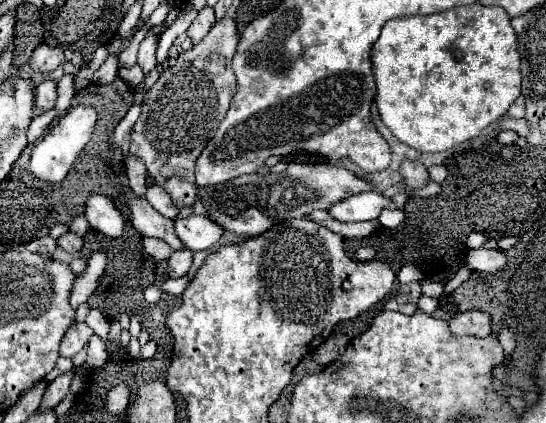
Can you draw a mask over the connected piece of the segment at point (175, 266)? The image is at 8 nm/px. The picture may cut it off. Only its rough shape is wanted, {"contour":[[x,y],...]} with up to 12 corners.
{"contour":[[188,248],[174,252],[168,260],[168,276],[184,276],[192,266]]}

